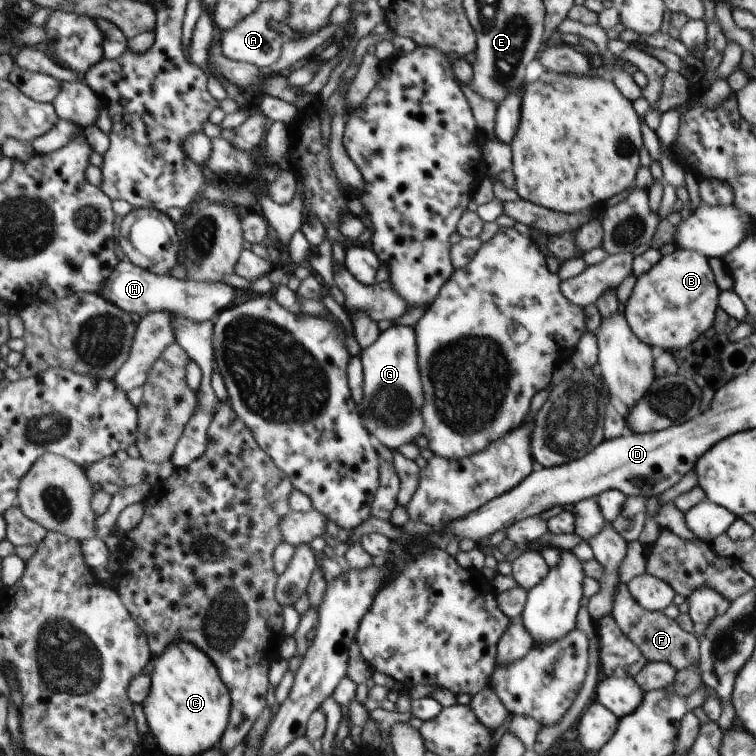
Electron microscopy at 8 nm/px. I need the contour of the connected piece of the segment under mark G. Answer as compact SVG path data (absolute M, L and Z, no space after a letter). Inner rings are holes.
M392 325L380 337L373 346L362 350L360 354L363 365L363 398L358 408L362 415L363 426L371 435L390 451L398 449L412 440L419 442L418 434L423 430L423 419L421 416L424 405L424 394L417 364L417 341L414 327Z

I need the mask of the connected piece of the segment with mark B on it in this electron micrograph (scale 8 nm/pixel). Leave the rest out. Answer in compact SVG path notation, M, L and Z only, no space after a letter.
M677 248L637 277L632 295L625 303L624 316L641 342L650 347L660 346L664 351L681 350L702 334L710 333L720 292L708 259L697 251Z

